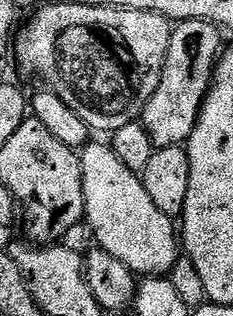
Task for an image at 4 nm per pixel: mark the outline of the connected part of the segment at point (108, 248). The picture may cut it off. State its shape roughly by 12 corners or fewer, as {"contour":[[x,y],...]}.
{"contour":[[110,144],[81,150],[94,244],[140,278],[170,274],[176,222]]}

